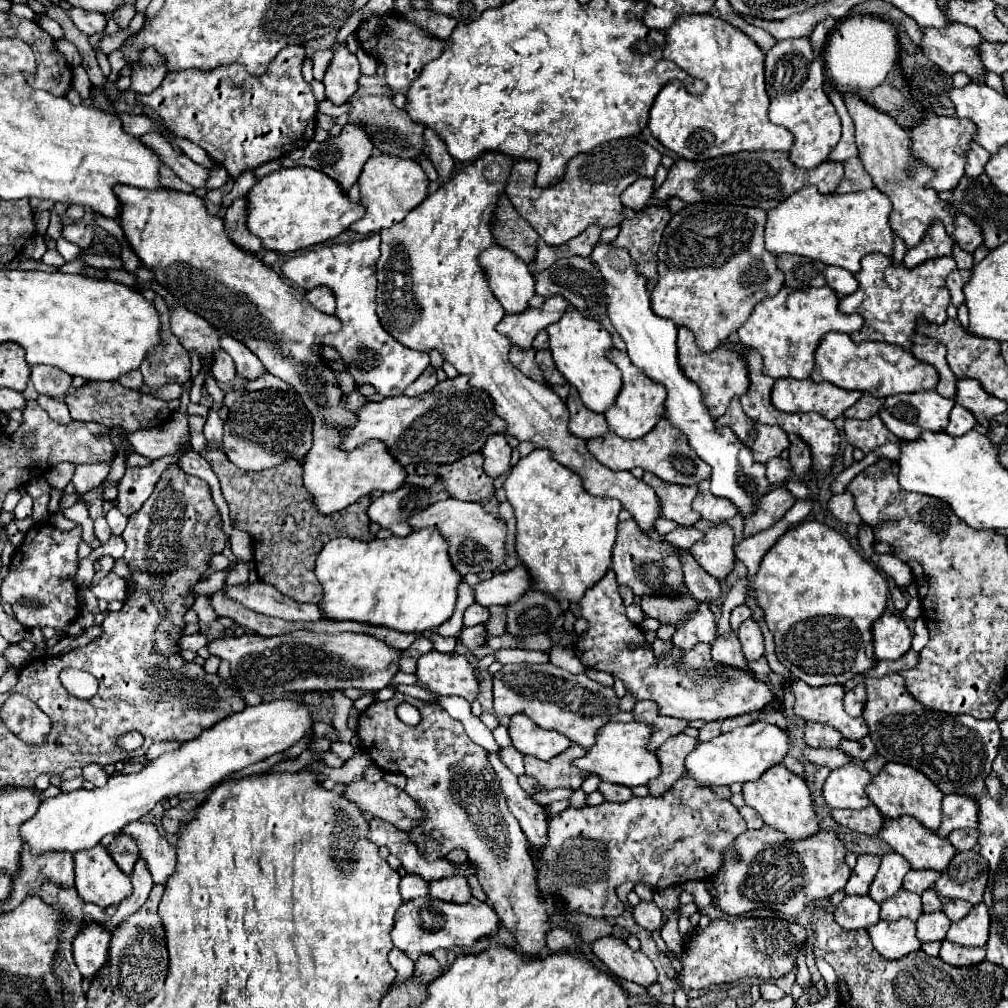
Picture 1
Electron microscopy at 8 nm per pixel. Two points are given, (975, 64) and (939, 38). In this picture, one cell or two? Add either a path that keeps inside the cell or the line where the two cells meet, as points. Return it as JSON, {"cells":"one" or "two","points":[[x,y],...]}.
{"cells":"one","points":[[958,56]]}

